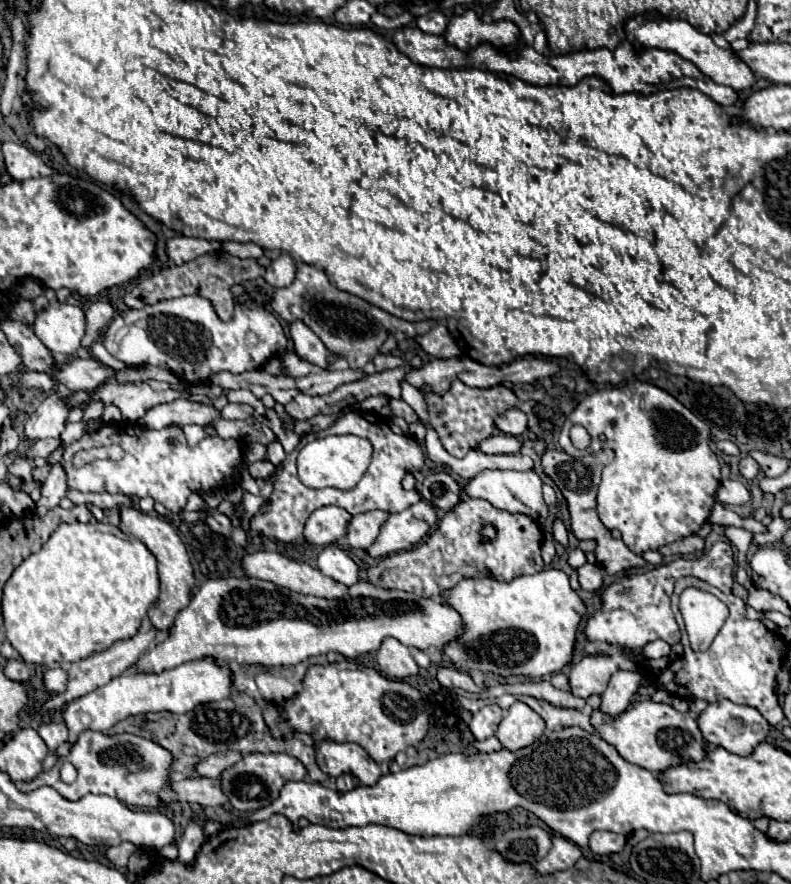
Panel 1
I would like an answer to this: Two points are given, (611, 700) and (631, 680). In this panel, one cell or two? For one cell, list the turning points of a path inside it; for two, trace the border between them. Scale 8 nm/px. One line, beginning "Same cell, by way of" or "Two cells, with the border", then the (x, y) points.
Same cell, by way of (616, 700)

